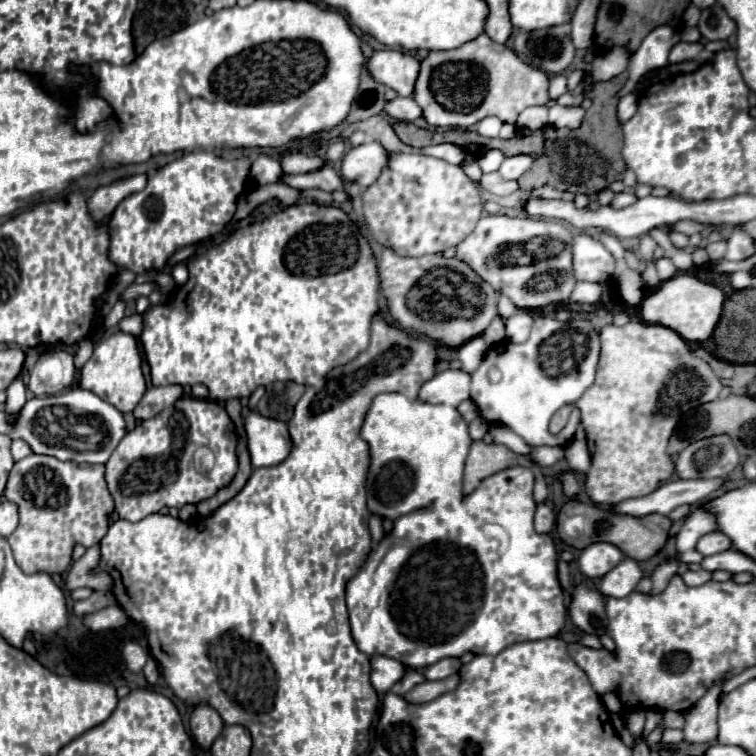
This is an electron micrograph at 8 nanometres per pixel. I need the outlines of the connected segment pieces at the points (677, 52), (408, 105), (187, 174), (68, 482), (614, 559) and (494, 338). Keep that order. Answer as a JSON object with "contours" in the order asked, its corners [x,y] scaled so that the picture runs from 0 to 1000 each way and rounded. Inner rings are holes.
{"contours":[[[[898,56],[888,63],[885,69],[885,85],[896,85],[896,82],[906,82],[906,79],[917,79],[925,69],[930,66],[930,58],[925,56]]],[[[522,127],[520,132],[509,135],[507,146],[515,156],[528,159],[528,161],[549,161],[552,156],[557,156],[557,143],[549,138],[546,130]]],[[[253,198],[218,217],[187,254],[168,259],[149,278],[144,296],[144,341],[157,352],[187,362],[197,354],[213,357],[224,339],[245,325],[276,317],[298,304],[313,278],[313,265],[335,251],[329,206],[298,212],[282,201]]],[[[38,601],[36,606],[20,611],[7,656],[12,664],[20,664],[25,669],[25,696],[22,701],[9,712],[20,735],[20,743],[33,759],[46,757],[62,757],[62,759],[81,759],[94,746],[97,722],[112,720],[126,722],[142,704],[144,683],[149,677],[149,659],[142,648],[139,632],[136,632],[139,616],[120,616],[120,614],[102,614],[102,611],[81,611],[70,603],[52,603]]],[[[790,717],[776,722],[766,735],[766,751],[776,765],[798,765],[816,743],[821,743],[824,733],[816,722],[803,717]]],[[[655,421],[655,423],[647,429],[647,434],[639,439],[639,450],[642,450],[647,458],[668,450],[668,431],[665,431],[663,421]]]]}

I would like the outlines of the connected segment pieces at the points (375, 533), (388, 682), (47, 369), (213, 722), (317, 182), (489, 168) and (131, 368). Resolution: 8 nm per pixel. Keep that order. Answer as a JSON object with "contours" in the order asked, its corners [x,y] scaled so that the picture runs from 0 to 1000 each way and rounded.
{"contours":[[[[493,680],[491,685],[488,685],[488,701],[491,701],[491,709],[493,709],[493,717],[499,720],[504,712],[507,712],[507,696],[504,696],[504,683],[499,683],[499,680]]],[[[496,868],[491,873],[491,905],[499,918],[509,918],[517,913],[517,907],[530,899],[536,889],[536,881],[520,870],[512,868]]],[[[78,460],[70,466],[54,468],[54,474],[49,476],[38,497],[41,503],[36,513],[46,524],[67,524],[67,521],[83,519],[99,503],[99,484],[97,484],[94,466],[86,460]]],[[[258,934],[250,963],[266,992],[279,992],[282,981],[290,976],[295,962],[296,958],[287,939],[282,939],[279,934]]],[[[425,220],[417,228],[403,228],[403,230],[374,230],[372,243],[393,249],[393,251],[403,251],[403,249],[422,249],[430,254],[440,254],[440,251],[451,251],[454,249],[454,238],[451,233],[438,222],[438,220]]],[[[647,198],[647,201],[634,212],[634,220],[636,220],[639,228],[655,228],[655,225],[660,225],[665,209],[668,209],[668,206],[663,204],[663,198]]],[[[155,439],[155,442],[147,442],[144,447],[139,447],[136,452],[131,452],[123,463],[120,476],[107,489],[104,513],[128,521],[131,526],[149,534],[163,548],[173,545],[192,521],[192,500],[187,492],[187,474],[184,474],[184,460],[181,460],[179,444]]]]}

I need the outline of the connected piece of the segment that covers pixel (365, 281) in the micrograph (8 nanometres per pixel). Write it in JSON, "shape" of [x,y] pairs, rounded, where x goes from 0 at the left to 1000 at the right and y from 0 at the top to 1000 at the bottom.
{"shape":[[[419,267],[388,270],[345,294],[321,299],[321,302],[311,304],[292,323],[284,323],[284,325],[274,328],[274,333],[269,333],[266,339],[253,341],[247,347],[247,357],[250,357],[250,370],[242,378],[231,381],[231,386],[224,392],[221,399],[205,402],[189,415],[189,439],[187,439],[184,450],[189,458],[192,474],[197,479],[197,487],[200,487],[202,511],[269,508],[276,513],[276,529],[282,529],[282,532],[300,532],[306,526],[329,526],[343,511],[351,511],[351,508],[358,508],[366,503],[372,503],[372,505],[385,503],[393,508],[414,511],[422,503],[427,503],[438,487],[459,481],[462,476],[467,476],[475,466],[480,466],[488,458],[491,421],[501,410],[499,344],[493,341],[493,333],[485,325],[483,315],[478,312],[478,317],[475,317],[475,307],[467,299],[464,288],[459,288],[459,283],[443,270],[435,270],[435,272],[427,272]]]}

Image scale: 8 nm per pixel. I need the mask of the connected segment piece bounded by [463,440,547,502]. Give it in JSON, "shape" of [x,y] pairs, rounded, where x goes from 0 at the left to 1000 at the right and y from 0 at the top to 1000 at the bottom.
{"shape":[[[628,582],[623,587],[620,603],[618,603],[618,624],[612,635],[612,653],[623,653],[634,638],[660,622],[668,622],[673,616],[697,616],[708,627],[708,664],[718,664],[724,659],[724,638],[713,616],[700,606],[676,598],[665,587],[642,587],[639,582]]]}

